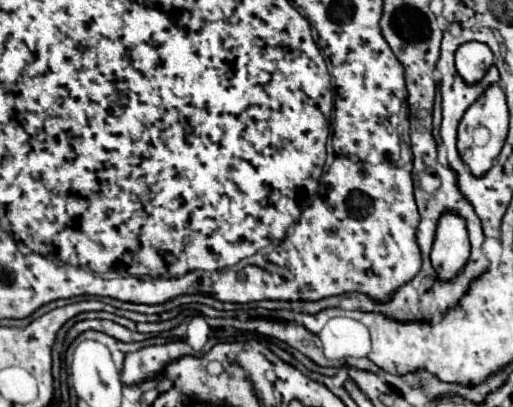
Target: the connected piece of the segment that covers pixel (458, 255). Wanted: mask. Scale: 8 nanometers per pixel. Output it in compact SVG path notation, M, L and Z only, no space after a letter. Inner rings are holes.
M443 214L437 226L431 264L439 280L453 280L469 260L469 238L465 222L457 214Z

